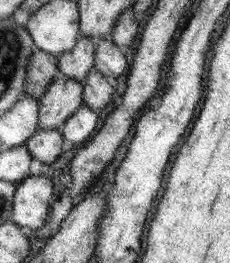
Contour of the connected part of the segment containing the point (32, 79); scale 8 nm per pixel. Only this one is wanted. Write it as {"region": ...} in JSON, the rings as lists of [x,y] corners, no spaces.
{"region":[[[36,49],[29,58],[24,92],[27,96],[39,100],[49,84],[64,74],[59,71],[57,56]]]}

